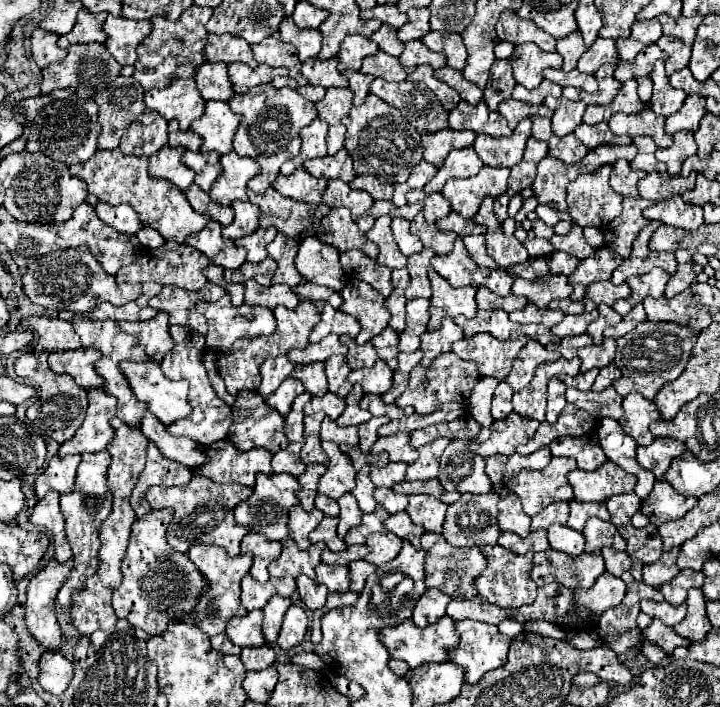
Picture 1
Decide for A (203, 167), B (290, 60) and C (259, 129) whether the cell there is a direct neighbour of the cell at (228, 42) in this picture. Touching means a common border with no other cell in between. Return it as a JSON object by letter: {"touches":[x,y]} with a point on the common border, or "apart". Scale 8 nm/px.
{"A":"apart","B":{"touches":[253,55]},"C":"apart"}

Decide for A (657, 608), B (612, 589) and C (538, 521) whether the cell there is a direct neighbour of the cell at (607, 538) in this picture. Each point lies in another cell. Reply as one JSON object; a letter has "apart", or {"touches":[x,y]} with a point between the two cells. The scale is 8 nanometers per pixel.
{"A":"apart","B":"apart","C":"apart"}

